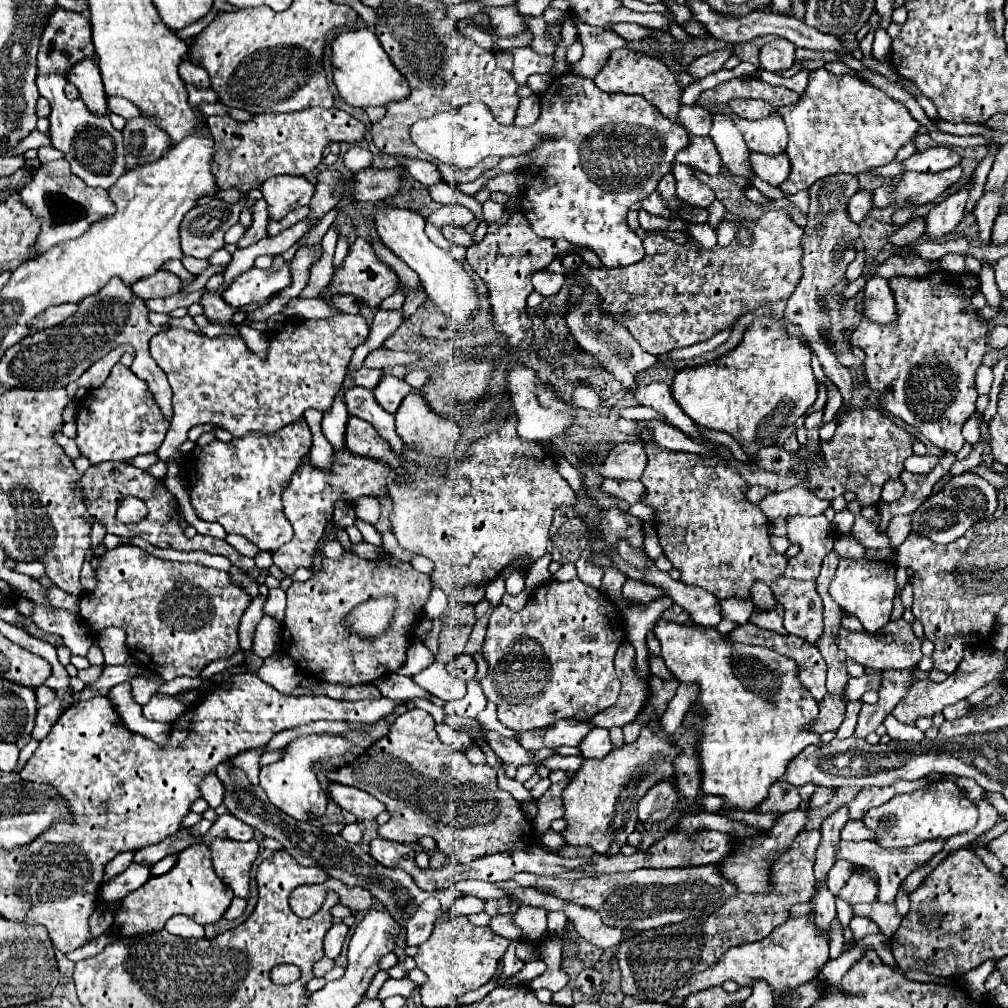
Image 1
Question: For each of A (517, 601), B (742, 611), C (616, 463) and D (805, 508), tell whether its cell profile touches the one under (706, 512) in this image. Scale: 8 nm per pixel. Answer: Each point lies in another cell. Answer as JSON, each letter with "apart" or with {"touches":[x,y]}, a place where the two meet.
{"A":"apart","B":{"touches":[735,596]},"C":{"touches":[646,457]},"D":{"touches":[764,513]}}

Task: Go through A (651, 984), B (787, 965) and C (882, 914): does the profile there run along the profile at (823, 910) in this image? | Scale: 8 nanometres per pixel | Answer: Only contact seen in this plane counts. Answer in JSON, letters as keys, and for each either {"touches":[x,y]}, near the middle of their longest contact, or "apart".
{"A":{"touches":[814,892]},"B":{"touches":[818,927]},"C":"apart"}

